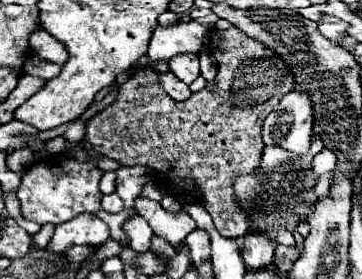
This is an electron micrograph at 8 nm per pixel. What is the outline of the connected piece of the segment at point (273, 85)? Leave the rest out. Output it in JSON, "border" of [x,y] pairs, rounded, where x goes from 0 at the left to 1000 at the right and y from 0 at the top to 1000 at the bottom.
{"border":[[[605,72],[583,100],[577,151],[610,151],[610,186],[599,201],[605,287],[594,330],[566,315],[555,330],[539,330],[511,366],[483,366],[445,323],[434,323],[439,337],[412,344],[412,330],[401,330],[401,301],[428,294],[428,258],[412,258],[412,244],[390,244],[373,272],[362,272],[345,301],[329,308],[318,366],[240,437],[235,502],[257,516],[262,545],[323,573],[340,595],[412,595],[434,624],[434,638],[461,645],[478,681],[511,681],[511,703],[555,710],[555,731],[583,767],[594,817],[610,832],[610,846],[660,860],[688,824],[693,781],[655,738],[644,710],[644,631],[693,624],[710,609],[732,523],[721,495],[727,430],[771,373],[776,344],[815,315],[815,287],[793,229],[776,208],[765,208],[765,194],[749,172],[677,129],[666,108],[655,108],[644,86],[622,72]]]}

